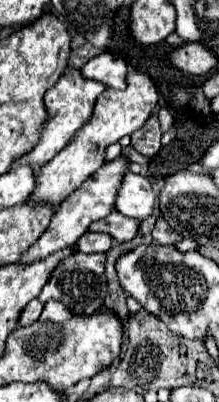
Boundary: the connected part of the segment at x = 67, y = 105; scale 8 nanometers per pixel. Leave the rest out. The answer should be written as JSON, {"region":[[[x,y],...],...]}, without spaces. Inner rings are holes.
{"region":[[[68,68],[64,72],[64,76],[56,82],[54,88],[50,88],[44,96],[44,106],[46,106],[46,112],[48,112],[48,118],[44,122],[44,128],[40,130],[40,140],[38,144],[22,154],[16,164],[22,164],[22,166],[30,166],[30,168],[40,168],[42,164],[48,164],[66,144],[70,144],[70,140],[74,138],[74,132],[78,132],[78,128],[82,128],[86,124],[86,120],[90,120],[92,116],[92,108],[94,108],[94,102],[96,98],[106,90],[104,84],[100,82],[94,82],[94,80],[84,80],[80,76],[80,70],[72,70]]]}

